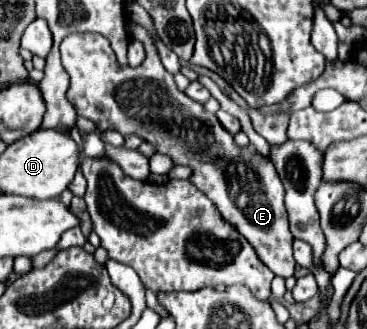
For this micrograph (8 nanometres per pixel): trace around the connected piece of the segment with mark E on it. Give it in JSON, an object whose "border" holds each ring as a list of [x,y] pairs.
{"border":[[[70,34],[60,44],[62,52],[62,64],[66,72],[70,74],[70,88],[66,92],[66,98],[76,108],[78,116],[84,116],[92,120],[98,130],[118,130],[122,136],[136,134],[148,144],[156,148],[160,154],[170,154],[174,158],[174,164],[182,164],[192,168],[192,176],[188,178],[214,202],[222,218],[226,218],[256,250],[258,258],[276,274],[282,278],[290,278],[294,274],[294,256],[292,256],[292,234],[288,230],[288,216],[284,208],[284,186],[278,178],[278,172],[274,170],[274,164],[260,156],[252,144],[238,146],[228,130],[218,122],[218,118],[204,110],[202,104],[186,96],[178,90],[174,76],[162,66],[156,50],[152,46],[146,46],[146,60],[138,68],[120,66],[116,62],[116,56],[110,48],[110,42],[102,38],[100,34]]]}

